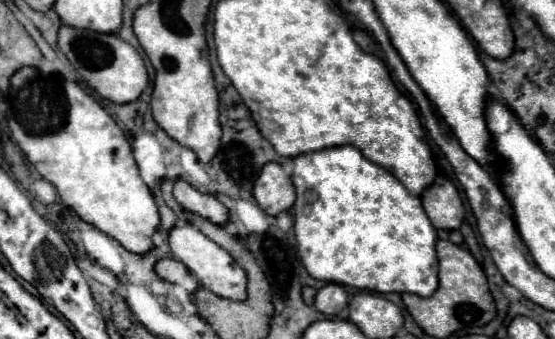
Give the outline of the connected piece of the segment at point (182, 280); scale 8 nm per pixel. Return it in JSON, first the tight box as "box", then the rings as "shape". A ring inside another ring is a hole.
{"box":[154,257,198,293],"shape":[[[164,257],[154,265],[154,271],[160,279],[170,281],[170,283],[178,283],[182,285],[188,293],[194,293],[198,289],[198,279],[194,277],[194,273],[190,273],[186,269],[184,263],[180,263],[174,257]]]}

